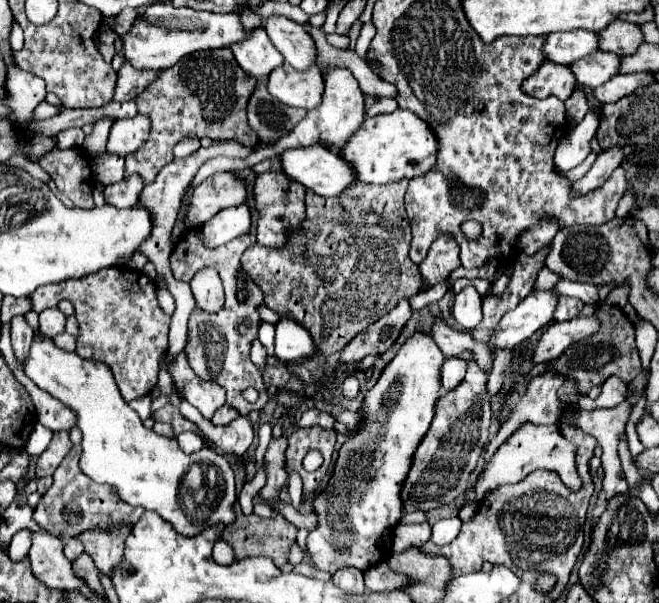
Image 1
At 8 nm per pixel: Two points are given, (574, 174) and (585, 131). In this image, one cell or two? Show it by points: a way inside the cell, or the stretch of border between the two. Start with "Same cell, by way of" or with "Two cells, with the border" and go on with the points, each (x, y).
Two cells, with the border (556, 169), (569, 172), (570, 170), (576, 168), (578, 165), (583, 163), (583, 161), (585, 161), (587, 156), (592, 151)

